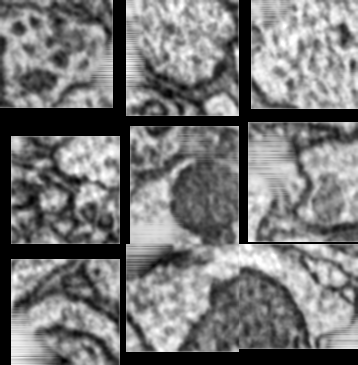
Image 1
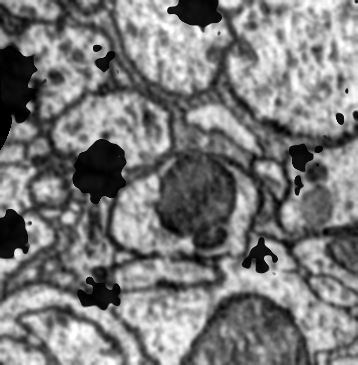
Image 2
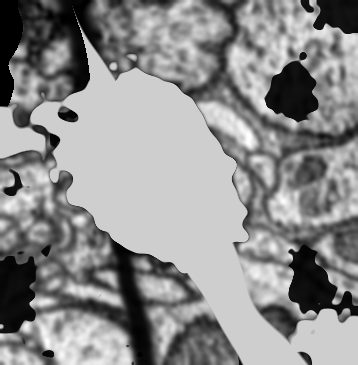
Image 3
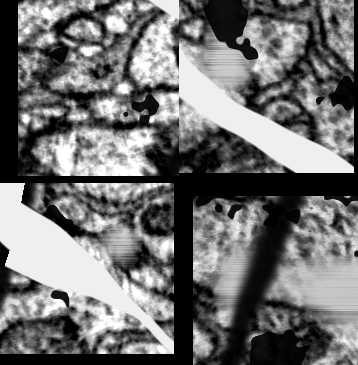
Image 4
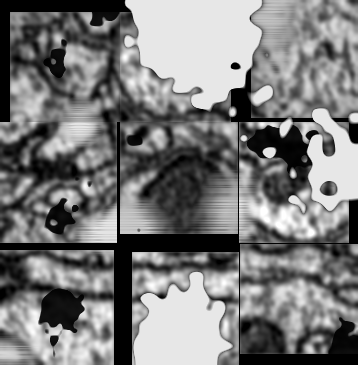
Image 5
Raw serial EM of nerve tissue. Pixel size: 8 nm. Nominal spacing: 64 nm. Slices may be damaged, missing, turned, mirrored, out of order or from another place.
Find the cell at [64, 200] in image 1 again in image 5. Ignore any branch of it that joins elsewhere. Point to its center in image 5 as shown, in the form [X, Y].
[71, 199]

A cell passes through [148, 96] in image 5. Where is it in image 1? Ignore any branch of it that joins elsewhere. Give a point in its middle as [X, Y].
[184, 32]

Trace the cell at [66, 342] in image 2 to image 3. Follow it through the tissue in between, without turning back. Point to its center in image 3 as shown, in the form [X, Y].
[84, 338]

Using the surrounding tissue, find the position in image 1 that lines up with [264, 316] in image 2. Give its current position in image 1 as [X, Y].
[263, 299]

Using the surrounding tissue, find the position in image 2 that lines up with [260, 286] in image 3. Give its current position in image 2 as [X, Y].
[269, 292]

